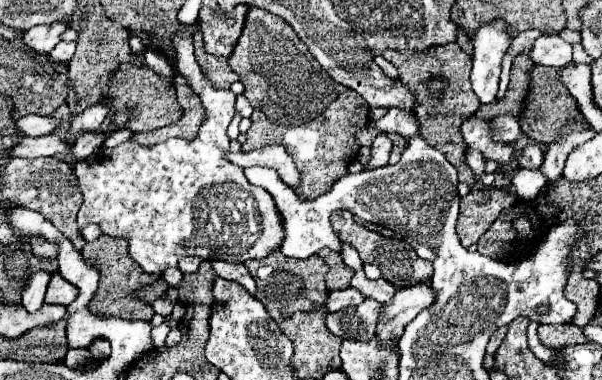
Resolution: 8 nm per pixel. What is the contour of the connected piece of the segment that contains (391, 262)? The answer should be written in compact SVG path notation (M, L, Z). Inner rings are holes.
M334 212L332 218L332 230L336 232L336 236L342 240L342 242L350 242L364 264L376 264L380 270L382 270L382 278L388 280L390 284L394 284L398 290L400 288L406 288L406 286L414 286L414 284L420 284L420 282L426 282L432 278L432 266L430 262L418 258L414 254L414 250L410 250L410 246L398 238L386 238L382 234L376 234L372 230L366 230L362 226L358 226L352 218L350 212Z

